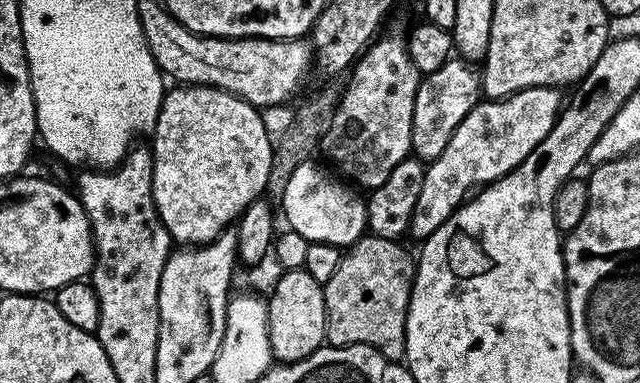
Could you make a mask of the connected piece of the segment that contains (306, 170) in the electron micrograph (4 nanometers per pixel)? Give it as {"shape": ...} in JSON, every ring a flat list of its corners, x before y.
{"shape":[[311,160,298,164,286,185,282,205,284,218,288,221,285,222,287,229,298,232,298,236,308,243,321,242,341,248,353,246,366,233,368,208,365,199,359,198,355,194,357,191,343,177,337,176,331,169,323,170,316,162]]}

